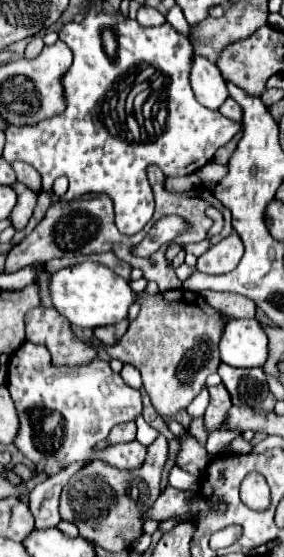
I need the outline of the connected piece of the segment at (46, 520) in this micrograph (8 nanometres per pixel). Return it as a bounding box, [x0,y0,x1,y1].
[29,463,87,529]

